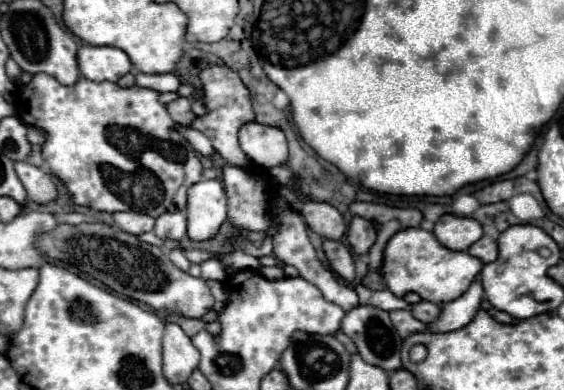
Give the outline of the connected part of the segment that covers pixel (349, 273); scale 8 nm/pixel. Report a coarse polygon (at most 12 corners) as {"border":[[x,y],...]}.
{"border":[[326,239],[332,269],[348,283],[354,281],[352,251],[342,241]]}

